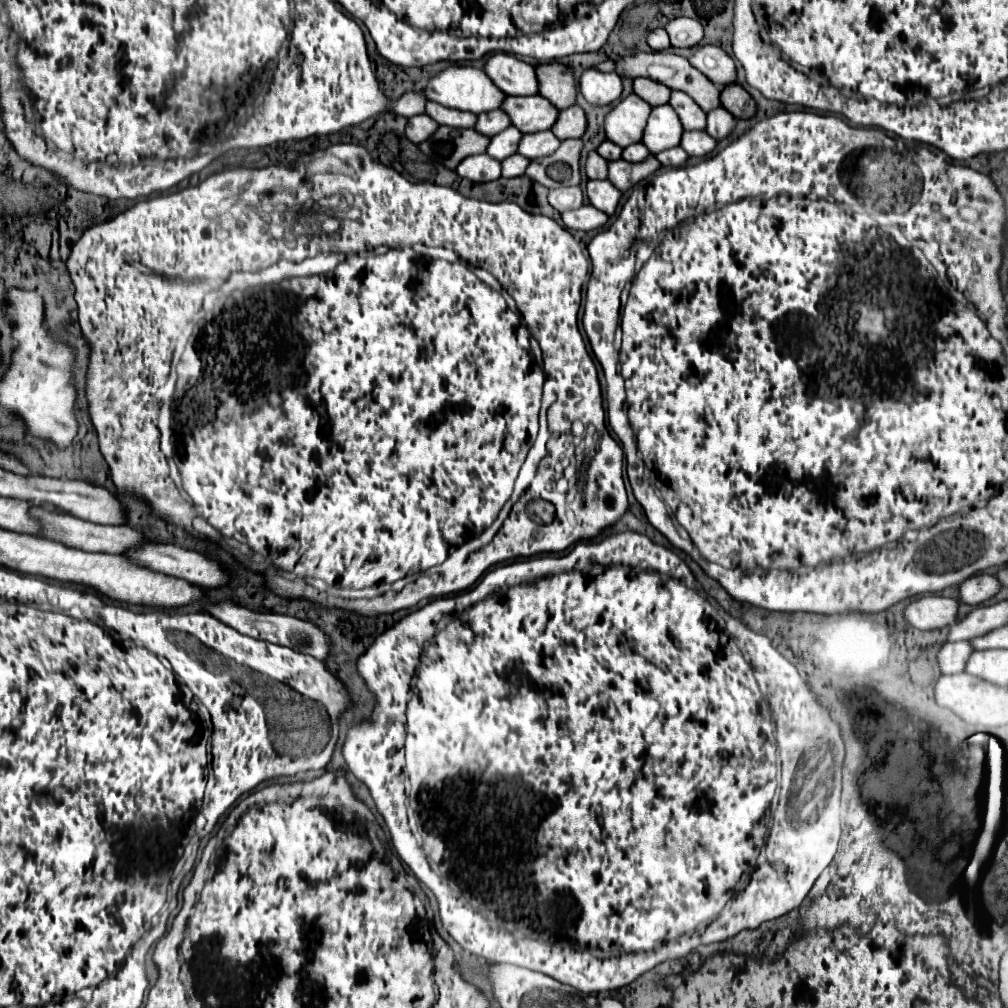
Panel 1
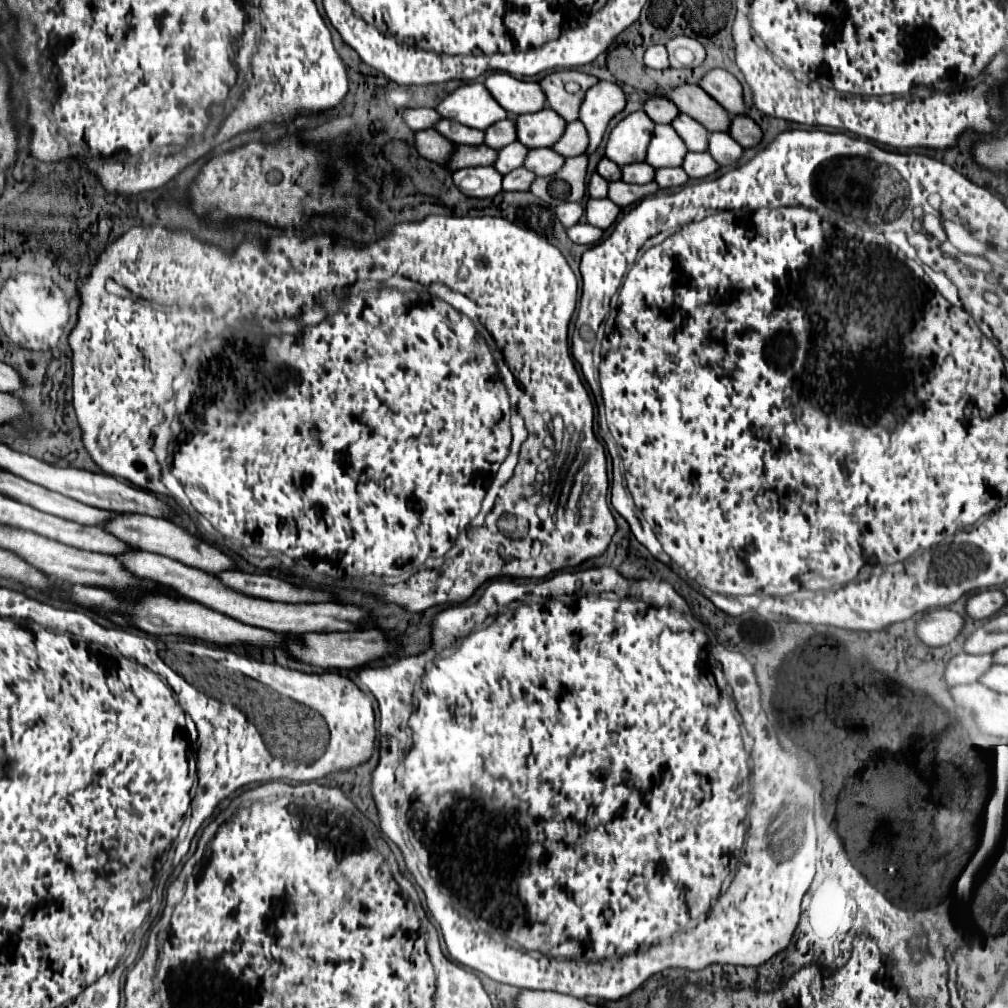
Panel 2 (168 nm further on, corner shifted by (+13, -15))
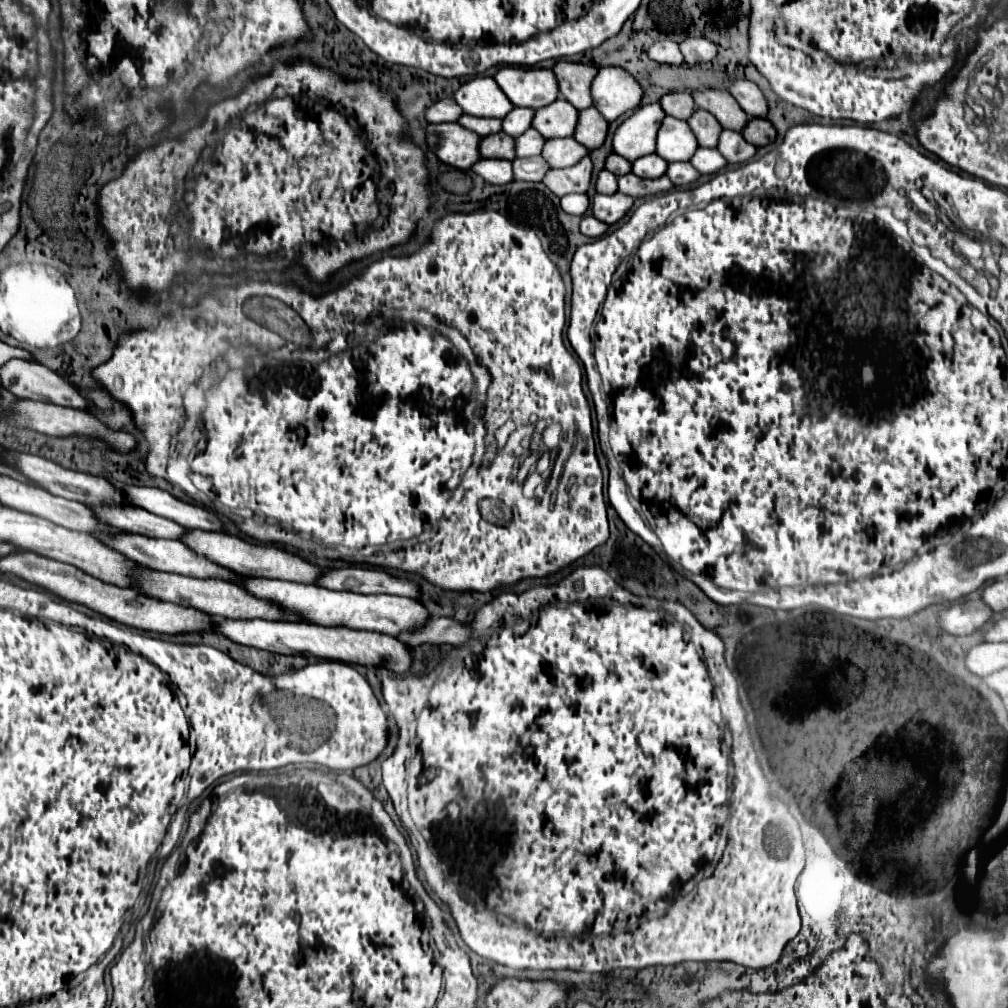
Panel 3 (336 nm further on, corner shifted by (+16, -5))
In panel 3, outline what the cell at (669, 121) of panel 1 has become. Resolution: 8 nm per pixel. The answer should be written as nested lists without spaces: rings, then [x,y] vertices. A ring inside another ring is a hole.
[[[664,117],[662,127],[658,131],[658,139],[656,139],[656,153],[662,159],[666,159],[668,163],[688,161],[692,153],[696,151],[696,147],[698,147],[698,141],[692,135],[686,121]]]

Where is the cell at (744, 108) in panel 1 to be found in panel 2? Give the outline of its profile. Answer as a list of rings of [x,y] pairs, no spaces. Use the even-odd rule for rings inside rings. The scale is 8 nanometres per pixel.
[[[739,115],[733,119],[731,127],[729,127],[729,135],[743,147],[743,149],[749,149],[749,147],[755,147],[761,143],[763,139],[763,131],[761,127],[751,119],[751,117],[745,117],[745,115]]]

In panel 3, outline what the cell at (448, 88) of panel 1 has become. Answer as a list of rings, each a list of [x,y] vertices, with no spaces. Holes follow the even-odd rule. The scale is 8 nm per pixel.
[[[474,77],[460,85],[460,89],[454,93],[454,101],[462,107],[466,115],[474,117],[498,117],[502,119],[506,113],[512,111],[512,103],[496,81],[492,77]]]

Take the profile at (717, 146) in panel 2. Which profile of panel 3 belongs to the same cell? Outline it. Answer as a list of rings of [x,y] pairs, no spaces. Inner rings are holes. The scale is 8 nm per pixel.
[[[724,129],[720,133],[716,149],[724,155],[724,159],[728,163],[744,163],[744,161],[752,159],[756,153],[756,147],[746,143],[738,131],[728,131],[728,129]]]

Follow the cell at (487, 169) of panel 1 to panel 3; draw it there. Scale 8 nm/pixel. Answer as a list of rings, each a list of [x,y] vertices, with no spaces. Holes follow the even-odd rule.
[[[480,159],[476,165],[472,165],[472,171],[492,185],[512,181],[512,163],[508,163],[508,159]]]

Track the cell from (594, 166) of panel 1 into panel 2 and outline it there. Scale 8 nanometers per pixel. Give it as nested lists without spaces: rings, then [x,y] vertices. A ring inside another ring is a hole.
[[[597,173],[591,175],[591,181],[589,181],[589,195],[591,197],[599,197],[599,199],[607,197],[607,187],[609,187],[609,183],[601,175],[597,175]]]

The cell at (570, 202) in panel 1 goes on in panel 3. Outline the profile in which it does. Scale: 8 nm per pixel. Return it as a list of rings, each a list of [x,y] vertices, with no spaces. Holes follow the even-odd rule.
[[[564,195],[562,199],[560,199],[560,205],[562,205],[562,209],[566,211],[566,213],[570,213],[570,215],[584,215],[586,211],[588,211],[588,205],[590,205],[590,201],[588,201],[588,197],[586,195]]]

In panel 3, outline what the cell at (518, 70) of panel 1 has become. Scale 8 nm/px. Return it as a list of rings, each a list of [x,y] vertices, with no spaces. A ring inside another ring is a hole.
[[[502,67],[494,81],[516,107],[540,109],[558,99],[558,85],[552,69]]]

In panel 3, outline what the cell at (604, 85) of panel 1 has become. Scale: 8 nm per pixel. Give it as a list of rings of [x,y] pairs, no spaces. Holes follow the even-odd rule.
[[[602,67],[590,87],[594,107],[606,121],[614,121],[640,105],[642,89],[636,79],[620,67]]]

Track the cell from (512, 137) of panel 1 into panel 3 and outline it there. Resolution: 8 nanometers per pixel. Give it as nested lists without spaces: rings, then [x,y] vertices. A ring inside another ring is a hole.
[[[528,129],[522,135],[514,137],[516,139],[516,157],[534,157],[540,155],[542,145],[544,145],[544,137],[536,131],[536,129]]]

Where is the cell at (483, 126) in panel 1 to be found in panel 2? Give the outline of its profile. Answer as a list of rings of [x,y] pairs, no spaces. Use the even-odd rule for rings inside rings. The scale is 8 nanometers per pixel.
[[[509,115],[507,119],[491,125],[487,129],[487,139],[485,139],[485,145],[493,147],[493,149],[501,149],[509,143],[513,143],[517,139],[517,117],[515,115]]]

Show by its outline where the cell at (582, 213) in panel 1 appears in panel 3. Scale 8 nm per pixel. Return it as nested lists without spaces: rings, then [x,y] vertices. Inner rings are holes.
[[[586,215],[586,217],[582,217],[582,221],[580,221],[580,233],[586,235],[586,237],[592,237],[592,239],[602,237],[602,235],[606,233],[606,229],[608,229],[608,225],[602,223],[602,221],[598,221],[598,219],[592,217],[592,215]]]

